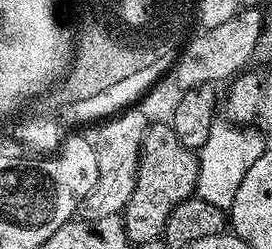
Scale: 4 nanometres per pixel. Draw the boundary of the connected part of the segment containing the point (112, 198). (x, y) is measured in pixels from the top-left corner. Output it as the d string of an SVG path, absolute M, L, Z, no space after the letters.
M135 106L128 107L110 118L104 119L95 132L93 147L97 158L97 182L86 189L83 202L77 212L82 219L93 221L110 216L119 216L133 194L137 178L139 155L142 154L142 139L148 128L145 114Z

